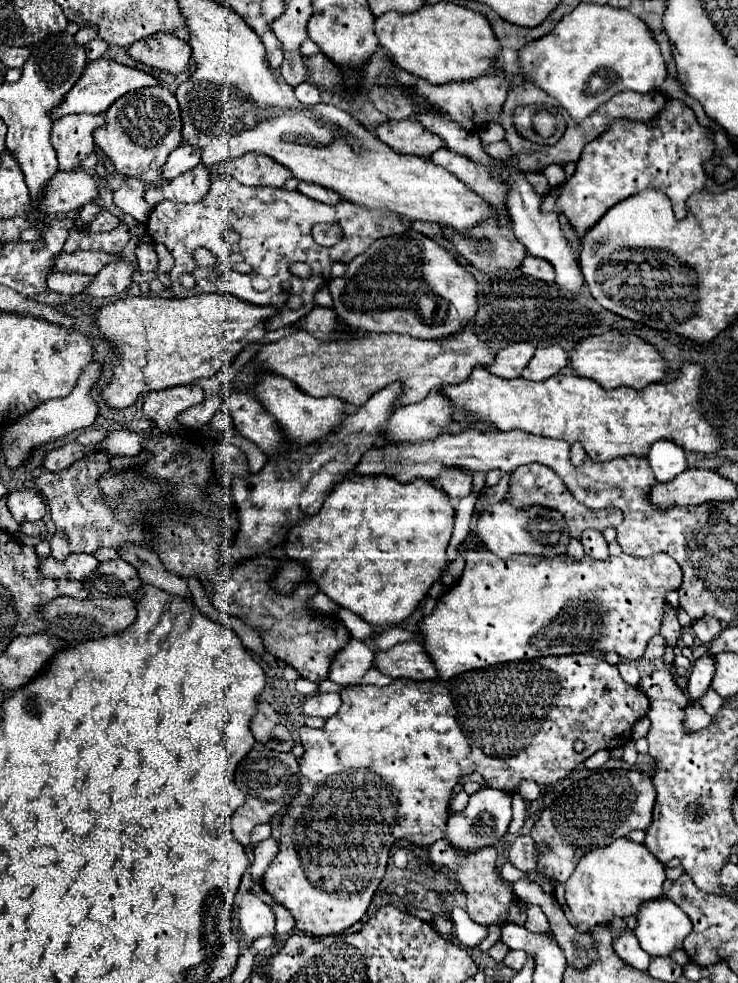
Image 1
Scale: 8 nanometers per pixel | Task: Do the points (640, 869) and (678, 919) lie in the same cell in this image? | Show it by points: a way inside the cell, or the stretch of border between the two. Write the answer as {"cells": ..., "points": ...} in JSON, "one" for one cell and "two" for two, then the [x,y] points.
{"cells":"two","points":[[635,916],[638,913],[638,908],[644,902],[665,895]]}

